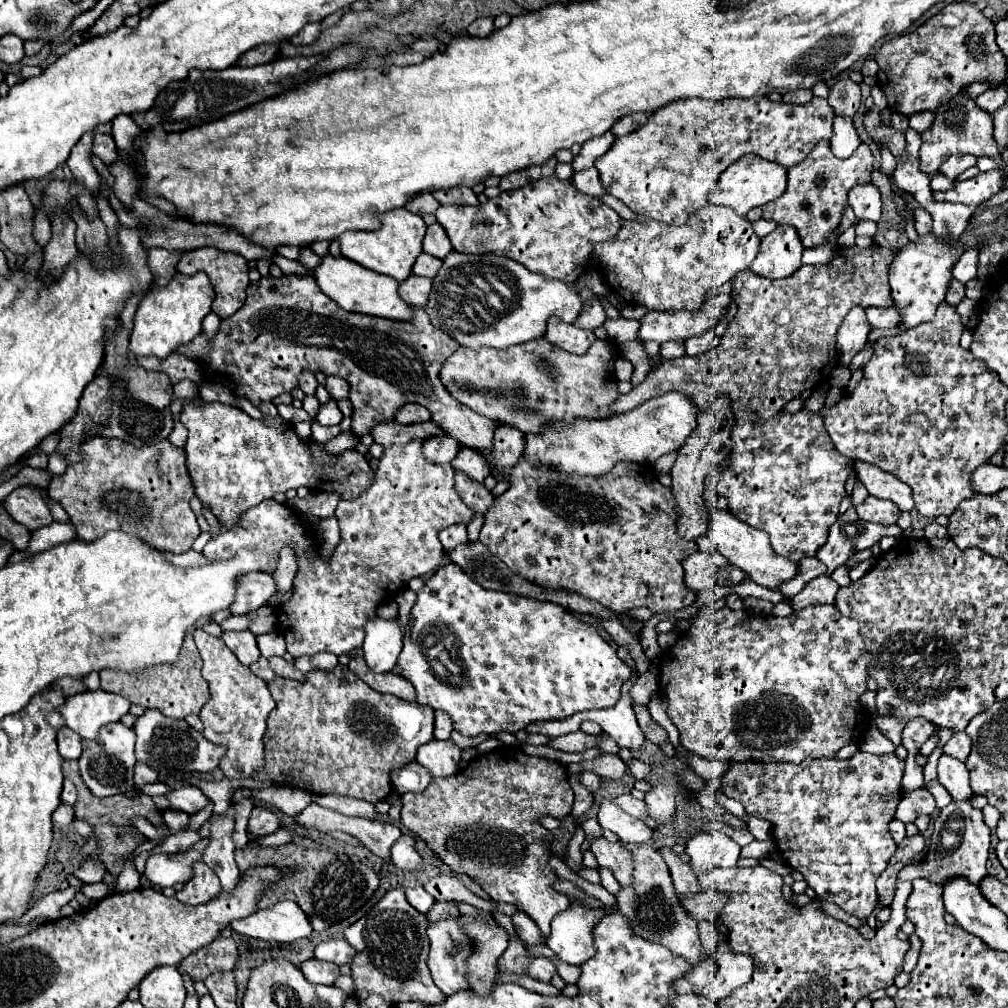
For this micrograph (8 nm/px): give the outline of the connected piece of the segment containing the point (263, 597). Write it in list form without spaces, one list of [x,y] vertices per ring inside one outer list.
[[[264,572],[242,574],[236,586],[238,590],[236,590],[234,602],[230,604],[230,612],[234,616],[240,616],[264,606],[270,600],[270,596],[276,592],[276,584],[272,576]]]

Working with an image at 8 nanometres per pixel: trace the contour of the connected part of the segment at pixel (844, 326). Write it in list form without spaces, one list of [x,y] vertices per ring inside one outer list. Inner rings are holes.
[[[852,308],[838,328],[838,346],[836,348],[838,348],[842,362],[850,364],[850,360],[858,354],[858,350],[862,350],[866,346],[870,330],[872,330],[872,326],[866,320],[864,308]]]

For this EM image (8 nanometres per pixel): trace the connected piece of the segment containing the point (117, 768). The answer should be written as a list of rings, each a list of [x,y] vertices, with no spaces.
[[[112,722],[112,724],[106,724],[100,728],[100,734],[96,740],[82,742],[82,756],[78,760],[80,776],[94,796],[104,798],[104,796],[120,794],[120,792],[134,788],[134,782],[132,782],[134,764],[136,764],[134,740],[136,740],[136,736],[134,736],[132,728],[124,726],[122,722]]]

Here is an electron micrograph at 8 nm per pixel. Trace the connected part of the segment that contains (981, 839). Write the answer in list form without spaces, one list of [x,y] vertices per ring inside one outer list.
[[[968,800],[952,802],[944,810],[940,810],[940,816],[934,822],[934,832],[926,852],[926,860],[904,866],[898,873],[897,880],[902,882],[913,881],[914,878],[926,878],[930,882],[944,884],[944,880],[962,876],[970,884],[978,884],[978,880],[986,876],[988,848],[990,848],[990,828],[986,828],[982,820],[982,812],[974,810]]]

